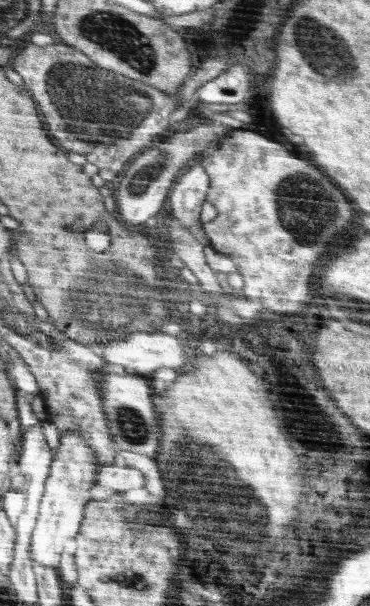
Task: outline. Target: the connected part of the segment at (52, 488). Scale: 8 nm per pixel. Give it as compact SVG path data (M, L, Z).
M67 431L60 436L60 444L52 458L50 471L45 482L44 494L41 498L35 529L31 535L29 556L31 562L39 562L45 566L57 566L63 554L67 540L75 538L83 520L83 508L91 500L89 490L95 484L98 468L96 452L75 431Z

